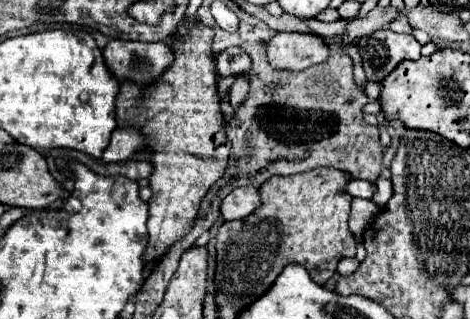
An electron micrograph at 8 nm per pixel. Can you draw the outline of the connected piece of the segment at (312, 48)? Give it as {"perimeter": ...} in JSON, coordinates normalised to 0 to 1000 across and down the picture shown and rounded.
{"perimeter":[[[585,103],[568,141],[568,191],[594,223],[645,223],[696,179],[696,141],[662,103]]]}

